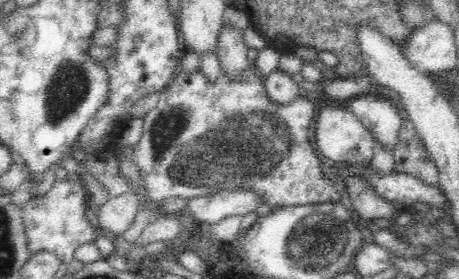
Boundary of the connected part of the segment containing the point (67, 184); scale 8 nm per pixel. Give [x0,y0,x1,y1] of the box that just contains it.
[21,175,95,263]

